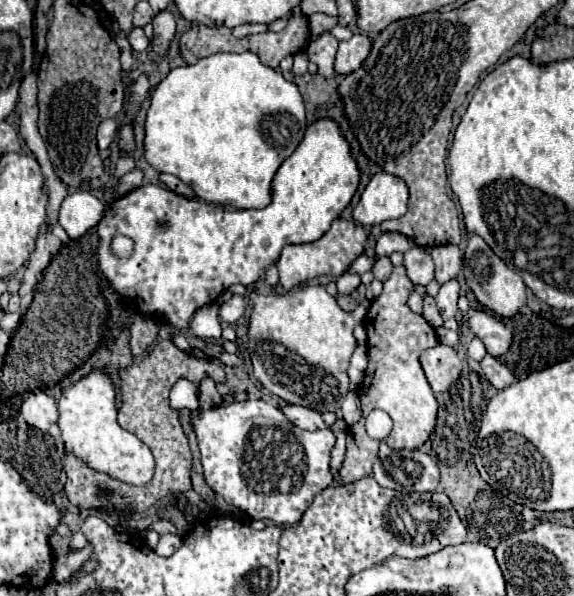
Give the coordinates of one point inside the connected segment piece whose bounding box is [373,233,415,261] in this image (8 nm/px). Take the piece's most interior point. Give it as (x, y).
(388, 243)

